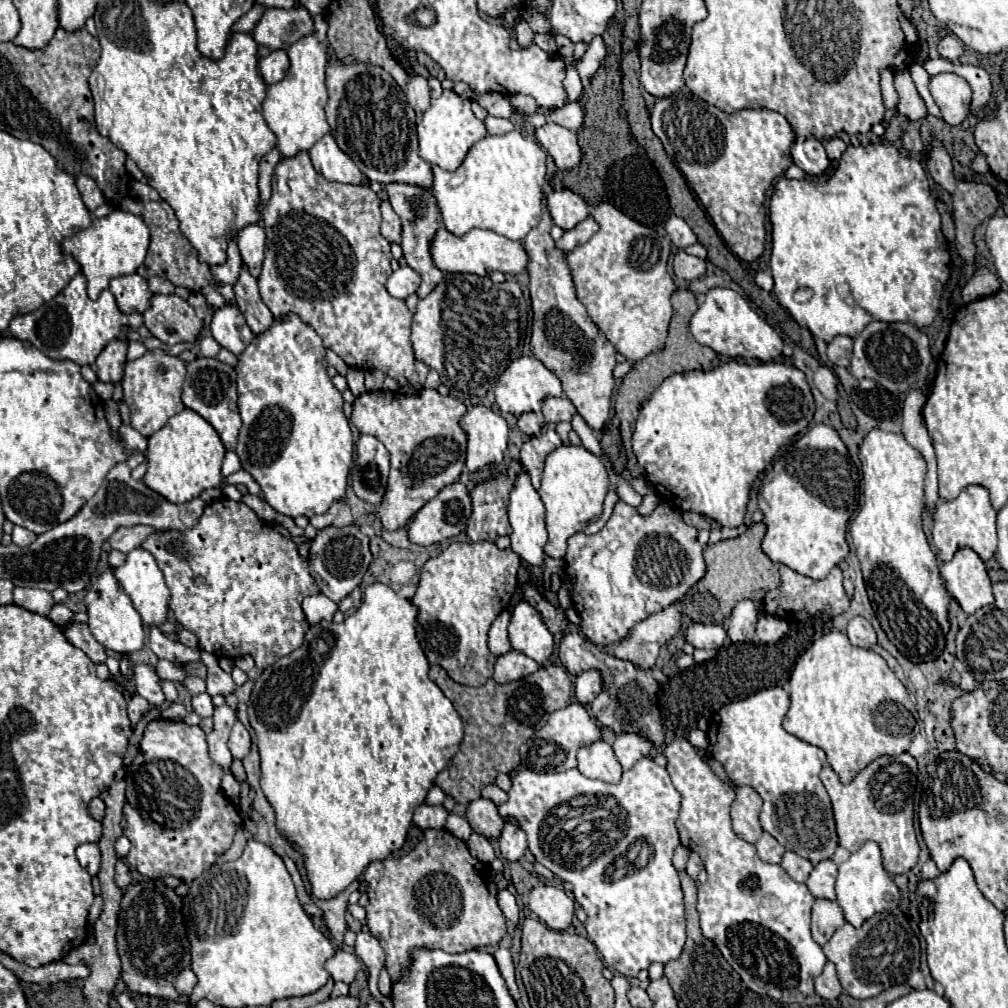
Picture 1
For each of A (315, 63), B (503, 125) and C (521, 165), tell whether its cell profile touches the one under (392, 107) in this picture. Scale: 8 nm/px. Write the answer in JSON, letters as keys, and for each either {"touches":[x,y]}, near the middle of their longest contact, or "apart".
{"A":{"touches":[328,95]},"B":"apart","C":{"touches":[432,175]}}

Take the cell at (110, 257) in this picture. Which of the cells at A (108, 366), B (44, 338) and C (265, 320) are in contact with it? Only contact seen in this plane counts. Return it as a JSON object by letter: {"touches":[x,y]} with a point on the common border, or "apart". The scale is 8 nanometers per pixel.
{"A":"apart","B":{"touches":[86,288]},"C":"apart"}

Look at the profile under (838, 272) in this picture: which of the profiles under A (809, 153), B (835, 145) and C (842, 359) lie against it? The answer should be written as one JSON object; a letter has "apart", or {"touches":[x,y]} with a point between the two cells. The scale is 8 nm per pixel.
{"A":{"touches":[818,177]},"B":{"touches":[842,153]},"C":{"touches":[841,335]}}

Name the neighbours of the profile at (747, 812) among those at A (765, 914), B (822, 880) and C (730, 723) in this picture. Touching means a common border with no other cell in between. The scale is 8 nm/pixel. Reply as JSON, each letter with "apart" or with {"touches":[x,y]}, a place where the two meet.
{"A":{"touches":[731,822]},"B":"apart","C":{"touches":[752,788]}}

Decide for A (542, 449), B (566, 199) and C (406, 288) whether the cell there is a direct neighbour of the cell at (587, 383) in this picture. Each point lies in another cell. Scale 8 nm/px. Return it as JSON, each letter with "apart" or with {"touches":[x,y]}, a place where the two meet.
{"A":"apart","B":{"touches":[547,209]},"C":"apart"}

